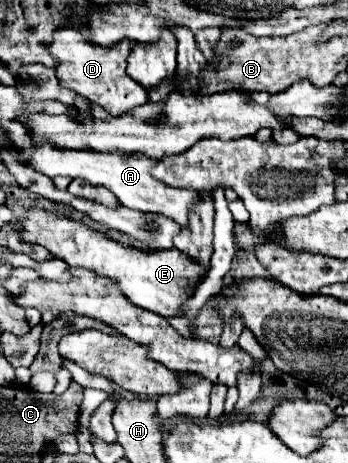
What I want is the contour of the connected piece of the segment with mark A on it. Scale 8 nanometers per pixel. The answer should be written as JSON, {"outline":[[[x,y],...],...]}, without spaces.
{"outline":[[[45,142],[39,144],[39,154],[29,156],[31,168],[45,176],[69,176],[69,178],[85,178],[93,186],[105,186],[109,188],[117,200],[127,206],[141,212],[155,212],[161,216],[167,216],[175,220],[179,226],[187,226],[187,206],[197,200],[195,190],[181,190],[171,188],[165,182],[159,182],[151,176],[151,166],[157,162],[143,156],[143,154],[109,154],[109,152],[95,152],[95,150],[55,150],[55,146],[47,146]]]}

